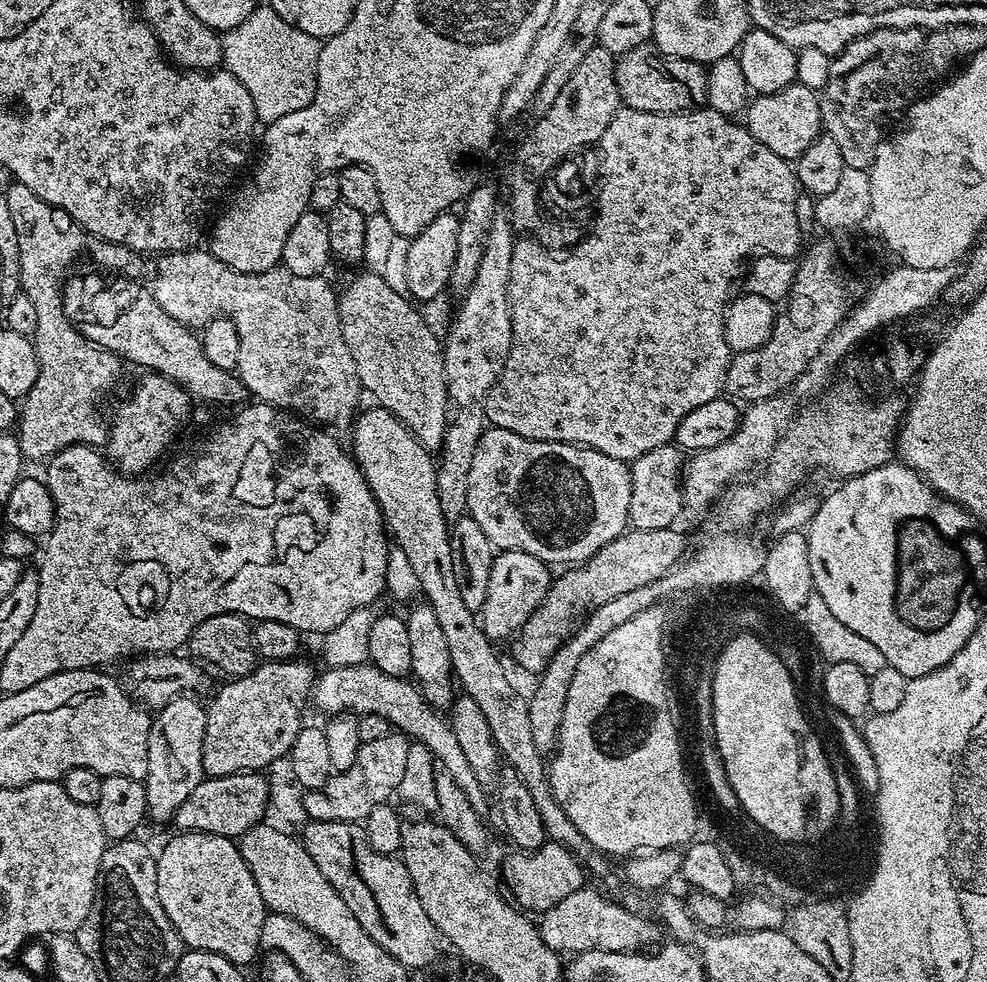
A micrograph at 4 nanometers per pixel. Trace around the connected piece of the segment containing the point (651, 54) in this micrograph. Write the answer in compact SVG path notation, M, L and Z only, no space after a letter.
M651 43L619 53L616 62L618 94L623 107L643 112L687 112L708 102L708 73L705 65L692 60L663 56Z

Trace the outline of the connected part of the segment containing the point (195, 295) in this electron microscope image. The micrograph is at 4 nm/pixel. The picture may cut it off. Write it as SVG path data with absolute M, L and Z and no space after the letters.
M206 248L167 252L157 260L158 279L151 284L150 291L166 314L193 330L203 329L219 317L234 322L239 336L239 366L236 372L255 399L281 410L291 410L336 432L347 433L351 429L363 388L344 338L338 294L328 279L324 276L299 277L283 266L258 274L246 274L226 266Z

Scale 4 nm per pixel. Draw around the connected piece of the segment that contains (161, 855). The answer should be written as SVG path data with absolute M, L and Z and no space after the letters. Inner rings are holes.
M180 832L164 849L159 849L156 865L158 902L162 902L166 918L170 918L174 930L189 949L213 952L237 966L245 966L256 955L261 955L260 939L266 909L262 894L258 894L258 882L254 882L254 874L250 874L235 839L209 832Z

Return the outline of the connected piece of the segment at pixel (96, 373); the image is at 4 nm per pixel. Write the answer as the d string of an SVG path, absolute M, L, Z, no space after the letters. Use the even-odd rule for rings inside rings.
M12 182L6 189L6 195L10 202L10 214L14 214L14 230L18 234L18 270L20 271L20 290L30 298L38 314L38 330L34 337L36 353L38 354L38 382L24 397L18 408L18 439L20 452L25 461L41 460L47 462L59 454L64 448L75 444L88 444L100 446L107 441L108 428L106 420L100 417L96 407L100 399L115 386L120 380L120 367L122 361L110 350L99 348L94 342L90 342L70 322L70 318L64 309L64 285L69 275L68 267L76 256L76 251L83 246L85 237L67 236L64 228L55 220L54 209L38 194L30 191L25 184Z

